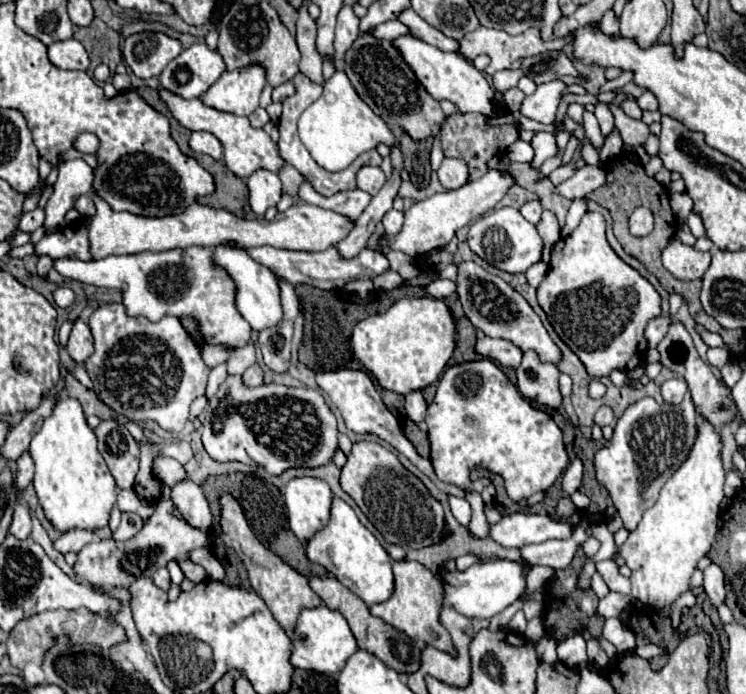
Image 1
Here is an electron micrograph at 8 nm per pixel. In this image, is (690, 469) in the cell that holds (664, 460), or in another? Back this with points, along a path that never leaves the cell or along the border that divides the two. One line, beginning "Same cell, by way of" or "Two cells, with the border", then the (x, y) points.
Two cells, with the border (657, 500), (660, 489), (676, 472), (676, 469), (682, 465), (688, 453), (692, 450), (697, 430)

